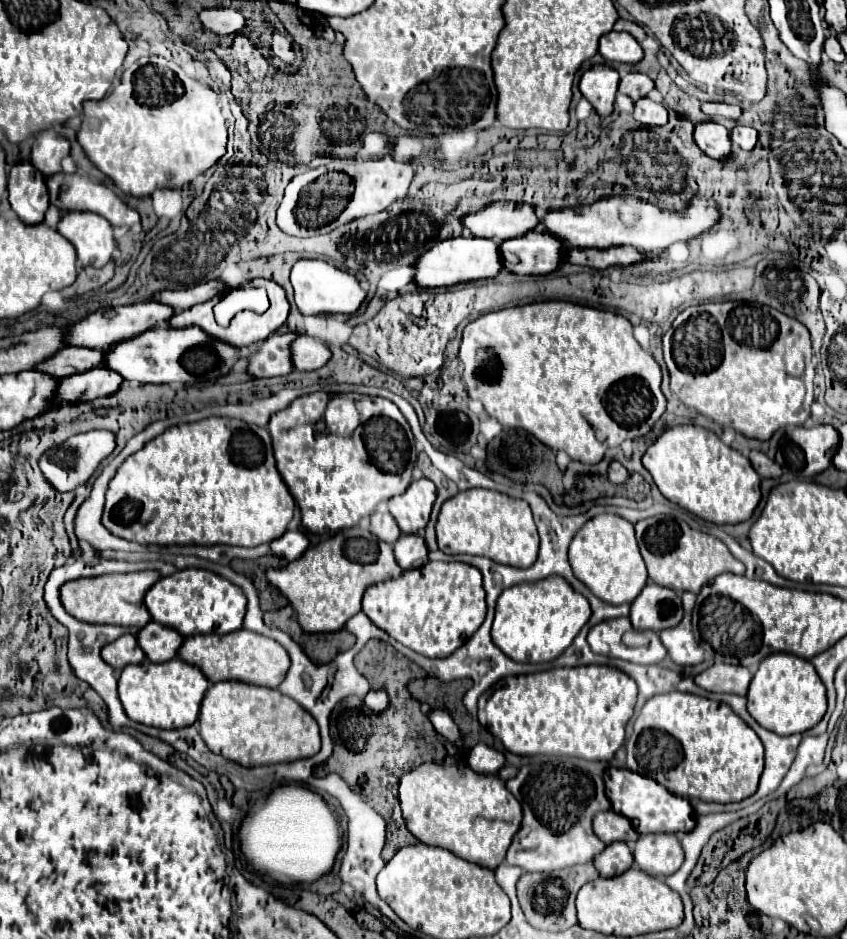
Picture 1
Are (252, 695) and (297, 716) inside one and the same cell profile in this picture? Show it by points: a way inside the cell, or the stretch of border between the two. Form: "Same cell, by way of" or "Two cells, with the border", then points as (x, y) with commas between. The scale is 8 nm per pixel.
Same cell, by way of (252, 700)

